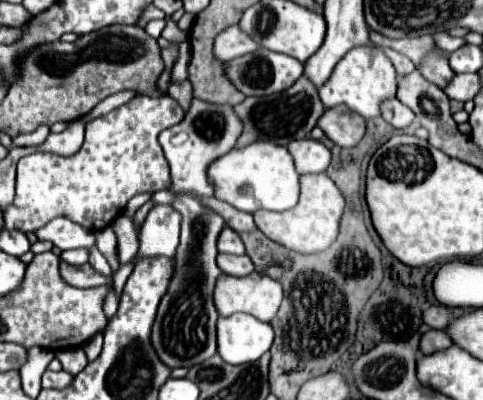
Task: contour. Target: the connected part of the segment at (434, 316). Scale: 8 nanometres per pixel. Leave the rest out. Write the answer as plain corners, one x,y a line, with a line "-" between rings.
431,306
429,310
423,312
423,322
429,324
435,330
447,330
451,322
451,312
445,306

